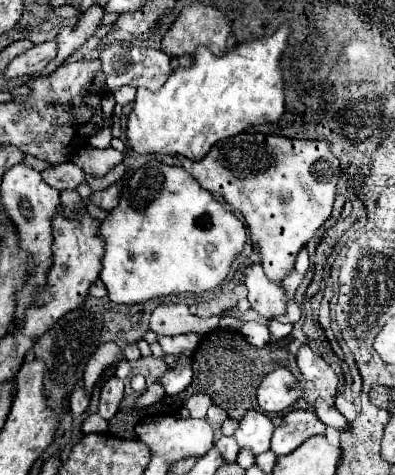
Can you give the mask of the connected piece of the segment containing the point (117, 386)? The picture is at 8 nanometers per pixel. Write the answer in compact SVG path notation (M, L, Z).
M111 378L109 382L105 382L105 386L101 390L99 416L105 418L105 420L109 420L111 416L115 416L115 412L119 410L121 400L123 400L123 380Z

